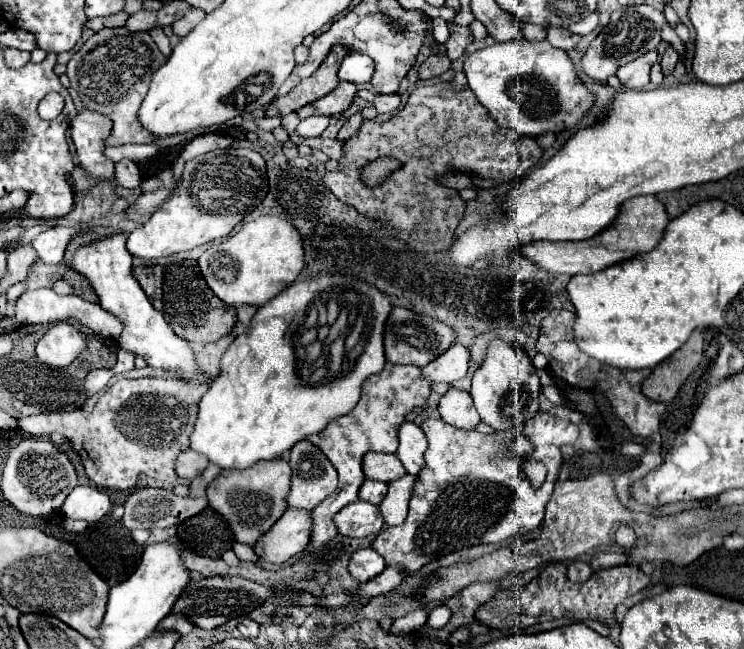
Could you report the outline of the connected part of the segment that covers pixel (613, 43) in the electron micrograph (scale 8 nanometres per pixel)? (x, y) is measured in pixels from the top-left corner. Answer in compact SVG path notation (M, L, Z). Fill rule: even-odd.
M640 4L640 6L626 6L626 8L620 8L612 14L610 22L606 24L606 28L594 38L594 42L590 44L588 52L584 54L580 66L582 66L582 72L594 80L608 80L608 76L616 74L616 70L642 56L644 52L648 50L656 50L656 46L662 42L660 38L660 30L662 26L666 26L668 20L664 16L664 12L648 6L648 4Z

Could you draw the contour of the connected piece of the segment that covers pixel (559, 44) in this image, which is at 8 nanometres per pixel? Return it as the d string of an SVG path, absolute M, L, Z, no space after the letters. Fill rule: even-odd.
M548 28L548 42L560 50L572 50L580 42L580 36L570 34L564 28Z

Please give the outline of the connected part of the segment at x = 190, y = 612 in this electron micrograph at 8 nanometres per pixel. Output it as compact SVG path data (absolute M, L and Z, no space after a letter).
M214 576L214 578L204 578L204 580L192 580L188 588L182 592L182 596L178 598L172 612L182 612L202 630L214 630L232 618L250 614L252 610L262 606L272 596L272 592L274 588L270 586L262 586L238 576Z

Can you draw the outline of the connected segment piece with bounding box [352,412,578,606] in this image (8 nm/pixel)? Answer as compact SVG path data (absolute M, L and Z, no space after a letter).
M538 412L522 428L522 434L534 446L532 458L544 462L548 468L546 482L542 488L534 490L522 470L522 462L504 454L514 432L480 434L478 430L454 428L440 418L426 418L422 422L422 430L428 438L428 450L424 452L424 468L414 482L408 518L402 526L382 530L372 542L370 548L386 560L386 568L374 580L358 586L352 606L356 602L368 604L372 598L388 594L406 576L454 550L502 542L514 534L528 534L538 528L544 520L546 500L550 500L558 480L562 464L560 448L578 440L576 424L548 412Z

